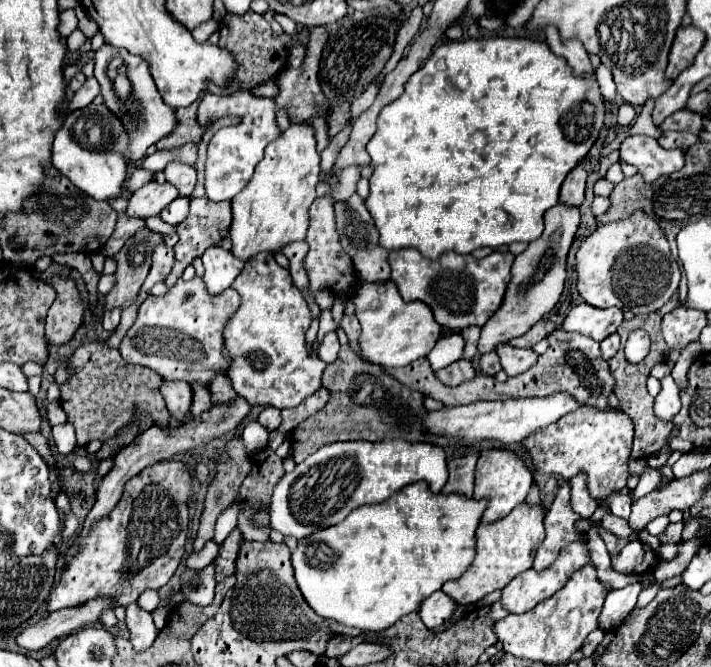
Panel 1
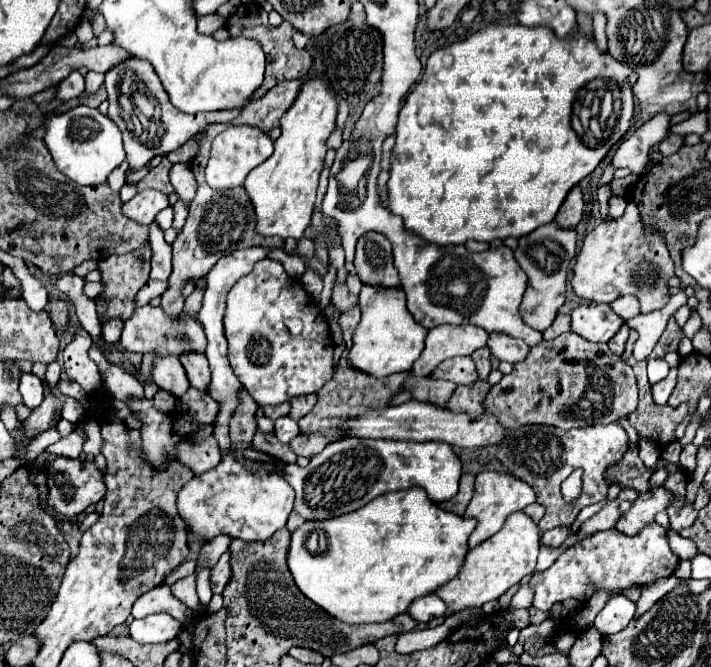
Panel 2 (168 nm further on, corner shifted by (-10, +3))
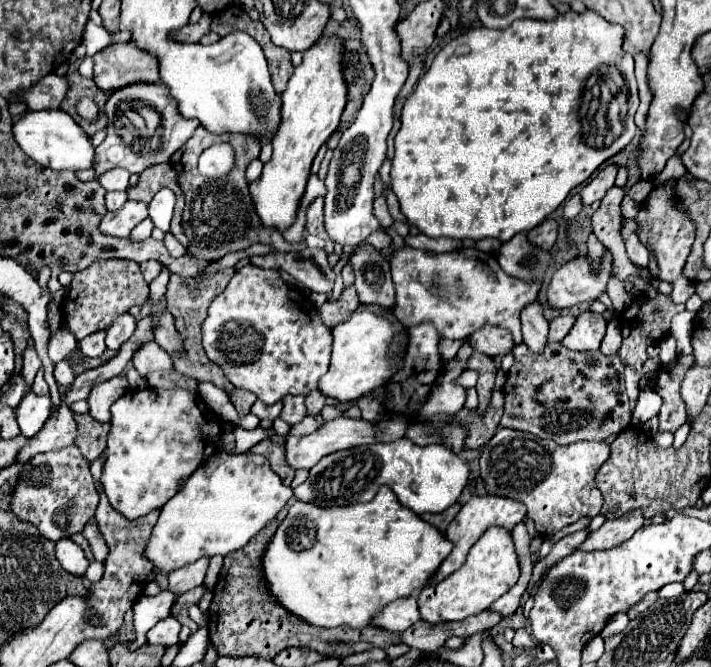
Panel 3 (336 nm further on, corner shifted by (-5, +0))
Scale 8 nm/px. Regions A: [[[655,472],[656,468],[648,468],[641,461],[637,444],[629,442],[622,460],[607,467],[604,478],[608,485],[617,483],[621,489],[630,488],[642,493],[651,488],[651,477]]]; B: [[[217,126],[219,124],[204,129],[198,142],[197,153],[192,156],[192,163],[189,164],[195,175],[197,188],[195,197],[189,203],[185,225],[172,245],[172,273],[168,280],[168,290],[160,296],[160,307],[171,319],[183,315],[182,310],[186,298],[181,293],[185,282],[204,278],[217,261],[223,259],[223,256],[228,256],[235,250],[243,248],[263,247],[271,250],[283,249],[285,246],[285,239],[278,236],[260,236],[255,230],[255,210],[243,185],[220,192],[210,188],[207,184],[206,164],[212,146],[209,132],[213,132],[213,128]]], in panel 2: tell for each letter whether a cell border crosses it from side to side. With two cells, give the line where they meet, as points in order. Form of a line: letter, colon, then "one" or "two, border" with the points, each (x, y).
A: one
B: one

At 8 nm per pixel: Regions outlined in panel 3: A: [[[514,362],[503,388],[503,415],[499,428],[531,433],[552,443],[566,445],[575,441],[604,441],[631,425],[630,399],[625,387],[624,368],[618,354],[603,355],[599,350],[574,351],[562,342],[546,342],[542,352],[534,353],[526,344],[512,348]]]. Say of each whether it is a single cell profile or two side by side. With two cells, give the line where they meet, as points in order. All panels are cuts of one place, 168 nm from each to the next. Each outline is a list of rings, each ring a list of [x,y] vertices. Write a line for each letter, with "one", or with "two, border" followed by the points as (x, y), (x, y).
A: one

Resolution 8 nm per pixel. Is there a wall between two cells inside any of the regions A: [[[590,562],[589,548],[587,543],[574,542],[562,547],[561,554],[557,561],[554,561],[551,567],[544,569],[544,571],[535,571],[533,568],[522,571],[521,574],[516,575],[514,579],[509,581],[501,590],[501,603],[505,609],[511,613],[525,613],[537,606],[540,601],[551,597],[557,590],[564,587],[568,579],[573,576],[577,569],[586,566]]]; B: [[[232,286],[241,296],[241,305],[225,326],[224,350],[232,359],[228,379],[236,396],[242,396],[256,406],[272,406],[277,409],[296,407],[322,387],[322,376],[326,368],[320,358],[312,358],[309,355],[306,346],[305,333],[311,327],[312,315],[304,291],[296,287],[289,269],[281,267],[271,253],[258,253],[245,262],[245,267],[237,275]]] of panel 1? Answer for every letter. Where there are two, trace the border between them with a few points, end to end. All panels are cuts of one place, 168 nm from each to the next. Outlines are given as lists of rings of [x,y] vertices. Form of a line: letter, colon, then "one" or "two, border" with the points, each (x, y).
A: one
B: one

